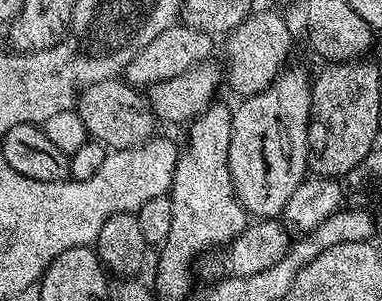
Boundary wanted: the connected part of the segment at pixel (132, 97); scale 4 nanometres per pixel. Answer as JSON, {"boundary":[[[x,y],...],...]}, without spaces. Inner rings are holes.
{"boundary":[[[109,78],[86,86],[76,98],[76,109],[87,135],[110,150],[140,146],[155,133],[156,119],[149,103],[135,87],[121,79]]]}

